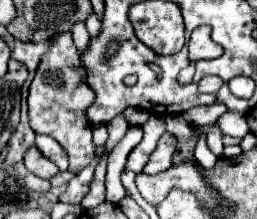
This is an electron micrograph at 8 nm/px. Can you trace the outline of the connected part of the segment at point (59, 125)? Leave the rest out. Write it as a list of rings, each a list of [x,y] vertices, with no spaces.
[[[58,34],[52,40],[50,52],[44,54],[28,94],[28,116],[32,130],[36,134],[52,136],[66,150],[70,158],[68,172],[72,174],[78,174],[96,156],[96,146],[92,142],[92,126],[86,118],[86,108],[94,102],[94,90],[86,84],[86,74],[82,72],[82,62],[78,60],[78,56],[80,52],[72,42],[72,34]]]

